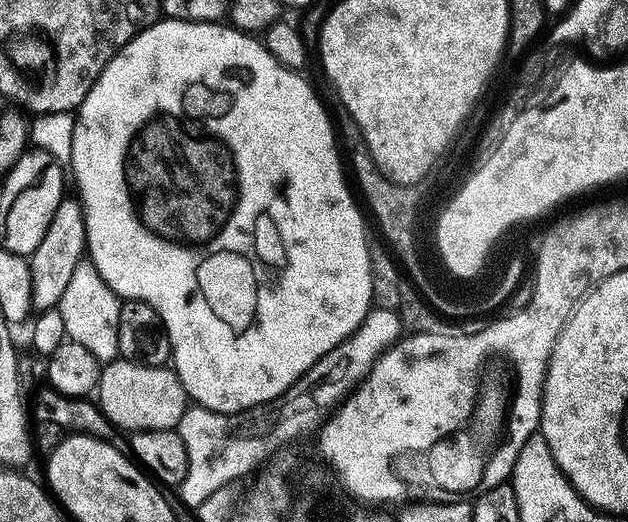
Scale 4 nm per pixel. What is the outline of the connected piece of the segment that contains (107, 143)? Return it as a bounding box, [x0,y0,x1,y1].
[70,17,373,414]

